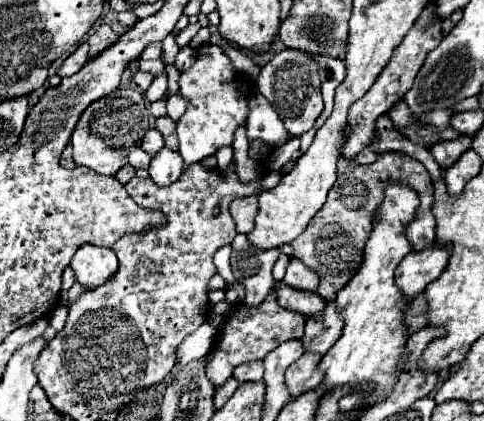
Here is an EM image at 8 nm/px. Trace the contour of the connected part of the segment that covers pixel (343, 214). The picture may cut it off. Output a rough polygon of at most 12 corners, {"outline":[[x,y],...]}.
{"outline":[[382,153],[340,157],[338,179],[292,257],[334,301],[356,275],[388,181],[420,195],[414,251],[434,243],[432,179],[422,163]]}

